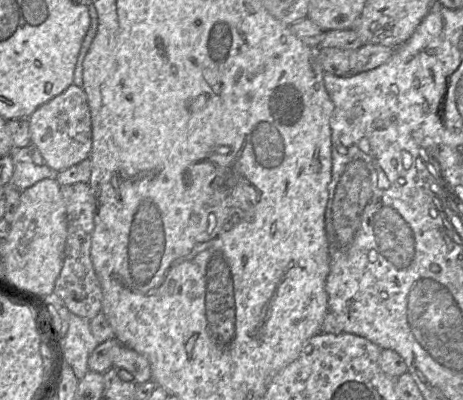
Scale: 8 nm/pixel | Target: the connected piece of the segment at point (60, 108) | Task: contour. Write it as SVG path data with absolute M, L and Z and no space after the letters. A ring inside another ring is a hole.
M70 85L64 92L36 109L29 117L31 143L37 146L45 164L54 172L65 170L90 157L92 121L83 88Z

